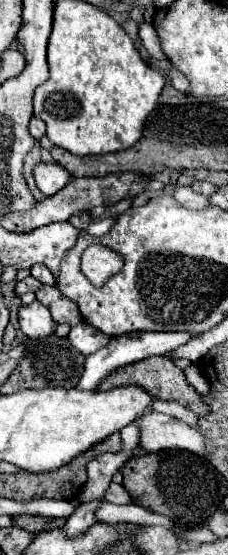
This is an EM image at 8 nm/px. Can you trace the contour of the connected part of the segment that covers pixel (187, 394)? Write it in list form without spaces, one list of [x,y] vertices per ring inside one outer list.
[[[169,356],[143,358],[141,362],[133,362],[133,366],[123,366],[121,370],[115,370],[113,374],[109,374],[109,378],[105,378],[105,382],[101,382],[99,390],[111,390],[111,388],[129,386],[129,384],[137,384],[137,386],[145,388],[149,394],[153,394],[153,396],[159,398],[159,400],[175,400],[175,402],[187,406],[189,410],[193,410],[197,416],[209,414],[209,406],[207,406],[207,404],[203,402],[203,398],[195,392],[195,388],[187,384],[187,378],[185,378],[183,370],[179,370]]]

